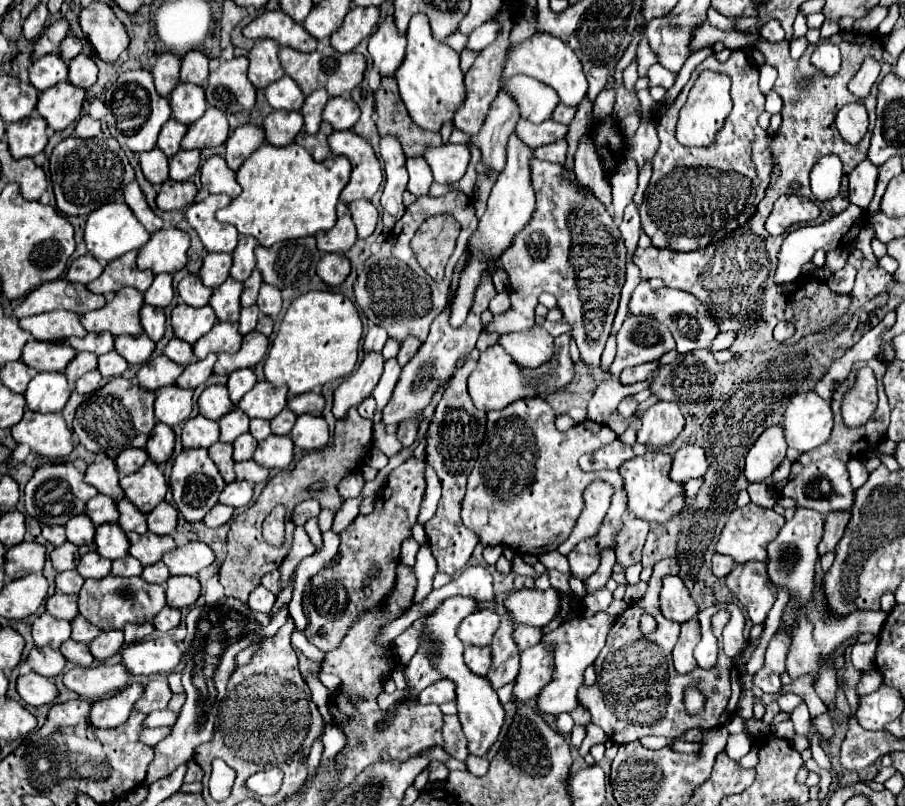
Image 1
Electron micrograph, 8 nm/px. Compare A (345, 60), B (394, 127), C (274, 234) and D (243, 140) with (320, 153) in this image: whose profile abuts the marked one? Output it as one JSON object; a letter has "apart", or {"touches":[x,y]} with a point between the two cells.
{"A":"apart","B":"apart","C":{"touches":[310,153]},"D":"apart"}

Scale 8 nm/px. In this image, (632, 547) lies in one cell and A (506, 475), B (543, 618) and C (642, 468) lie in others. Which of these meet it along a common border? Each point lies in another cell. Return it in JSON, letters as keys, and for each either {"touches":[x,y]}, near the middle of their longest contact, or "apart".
{"A":{"touches":[619,529]},"B":"apart","C":{"touches":[641,518]}}

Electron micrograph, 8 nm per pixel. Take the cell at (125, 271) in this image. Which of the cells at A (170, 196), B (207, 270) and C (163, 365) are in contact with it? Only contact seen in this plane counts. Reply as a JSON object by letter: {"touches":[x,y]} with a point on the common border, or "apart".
{"A":"apart","B":"apart","C":"apart"}

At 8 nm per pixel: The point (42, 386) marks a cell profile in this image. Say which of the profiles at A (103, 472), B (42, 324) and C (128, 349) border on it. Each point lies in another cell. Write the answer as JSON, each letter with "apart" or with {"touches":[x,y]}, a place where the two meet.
{"A":"apart","B":"apart","C":"apart"}

